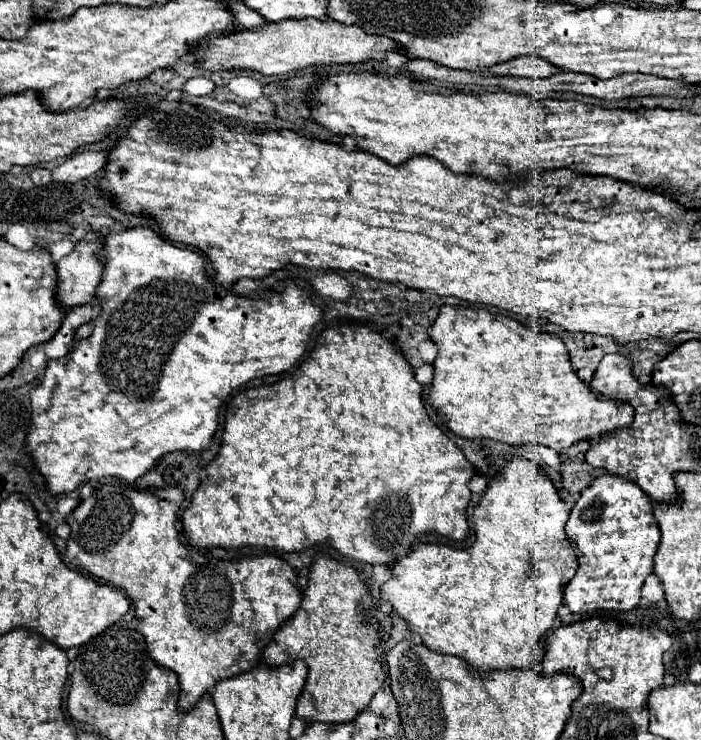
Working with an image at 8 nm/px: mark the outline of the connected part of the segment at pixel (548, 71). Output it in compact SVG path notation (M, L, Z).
M520 56L484 70L484 74L494 74L494 76L526 76L526 78L548 78L558 72L560 68L556 70L554 64L538 56Z

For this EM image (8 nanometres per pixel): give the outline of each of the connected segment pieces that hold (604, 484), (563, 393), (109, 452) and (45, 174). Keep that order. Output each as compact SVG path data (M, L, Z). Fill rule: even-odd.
M604 474L580 494L580 500L570 510L566 534L572 538L572 546L580 562L574 578L564 588L564 604L570 608L570 612L584 616L598 610L634 610L640 602L640 588L646 576L652 574L652 556L656 554L660 542L658 524L652 516L652 500L634 482L620 476Z
M442 306L436 322L430 326L430 338L438 346L430 402L446 416L446 426L462 438L490 438L510 446L542 444L562 452L578 440L596 440L602 434L628 428L634 420L630 404L594 396L592 388L572 370L560 338L532 330L508 316L492 314L484 308Z
M136 226L124 232L118 232L118 234L106 234L106 266L104 266L102 282L96 288L96 298L102 298L100 300L102 314L98 320L84 324L80 326L80 330L76 330L76 336L72 342L74 346L68 352L68 356L50 360L44 370L42 382L34 390L30 390L32 418L30 418L30 430L26 432L26 452L32 464L36 466L36 470L46 480L48 494L56 496L62 492L72 492L84 482L94 480L94 478L96 480L98 478L120 478L124 482L134 484L136 478L154 470L160 464L160 458L168 452L182 452L190 456L190 454L210 448L214 432L218 428L218 408L230 396L230 392L252 378L262 378L262 376L280 374L280 372L290 370L300 360L300 356L306 352L312 330L322 320L322 314L324 314L324 306L318 306L312 300L312 294L314 292L310 288L290 282L284 286L284 292L270 292L262 298L238 296L232 290L218 286L218 282L214 282L214 278L206 274L202 254L190 248L176 248L152 228Z
M34 168L30 172L30 178L32 178L34 184L44 186L44 184L50 184L52 182L52 172L50 170L44 170L44 168Z

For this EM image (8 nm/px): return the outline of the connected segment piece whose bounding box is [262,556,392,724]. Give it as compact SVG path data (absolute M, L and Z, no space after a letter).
M316 556L316 558L314 558L314 564L312 564L312 568L310 568L308 588L304 590L304 598L302 598L300 610L298 610L286 624L282 624L280 630L274 634L274 640L266 646L266 650L264 650L264 654L262 654L262 662L268 664L268 666L272 666L272 668L278 668L278 666L284 666L284 664L288 664L288 662L294 662L294 658L300 658L300 660L306 662L306 666L308 666L308 678L306 678L306 684L304 684L302 694L298 696L296 718L304 720L306 724L310 724L310 722L352 722L362 710L368 708L372 696L384 686L386 672L384 672L384 668L382 668L382 654L384 654L384 650L382 650L380 642L384 642L384 638L386 638L386 628L390 628L390 626L392 626L392 618L382 612L382 604L370 596L368 588L358 580L358 572L356 572L352 566L346 566L344 562L332 560L332 558L328 558L328 556Z

